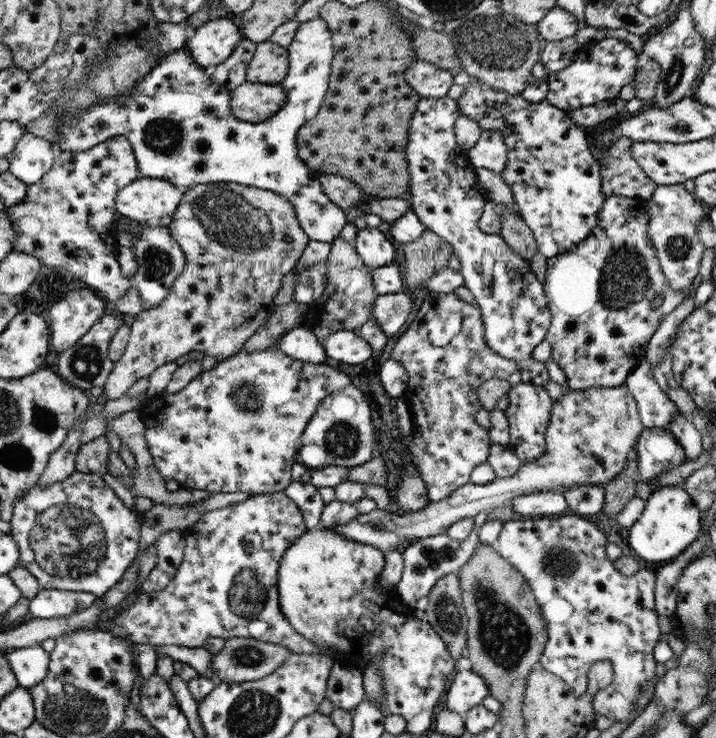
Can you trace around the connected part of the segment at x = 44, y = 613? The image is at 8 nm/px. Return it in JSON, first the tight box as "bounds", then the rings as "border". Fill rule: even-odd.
{"bounds":[27,589,96,619],"border":[[[40,589],[38,595],[28,601],[27,618],[50,619],[72,616],[80,610],[90,608],[96,602],[94,593],[62,589]]]}

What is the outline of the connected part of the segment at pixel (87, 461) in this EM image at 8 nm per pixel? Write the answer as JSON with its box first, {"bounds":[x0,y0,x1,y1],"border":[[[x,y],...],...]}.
{"bounds":[77,435,110,475],"border":[[[104,435],[83,444],[77,454],[77,471],[101,475],[109,472],[110,449],[110,444]]]}

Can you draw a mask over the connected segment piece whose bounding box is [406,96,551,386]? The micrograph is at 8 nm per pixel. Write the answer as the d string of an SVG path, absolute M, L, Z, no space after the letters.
M444 96L442 98L420 98L416 104L414 116L410 118L410 138L406 144L408 173L410 186L408 198L411 210L418 220L432 232L452 245L460 261L460 270L464 278L464 286L473 294L479 306L484 324L484 340L493 354L498 357L515 360L520 368L523 384L544 386L550 381L546 366L533 358L533 350L545 340L551 323L551 312L542 283L533 273L530 263L516 254L500 234L484 234L478 226L479 218L487 203L487 192L482 184L476 181L475 167L470 164L466 150L458 146L454 123L458 118L459 106L456 100Z

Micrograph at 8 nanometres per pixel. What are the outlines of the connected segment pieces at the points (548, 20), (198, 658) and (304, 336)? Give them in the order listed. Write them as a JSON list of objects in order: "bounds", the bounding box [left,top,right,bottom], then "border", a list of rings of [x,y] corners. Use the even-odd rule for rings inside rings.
[{"bounds":[536,6,580,43],"border":[[[558,6],[552,8],[536,26],[538,26],[538,36],[540,36],[541,41],[547,43],[552,42],[552,40],[572,37],[580,30],[576,18]]]},{"bounds":[154,645,214,679],"border":[[[158,645],[154,646],[154,648],[157,651],[157,658],[163,655],[170,656],[174,662],[180,661],[194,667],[200,676],[214,679],[212,664],[210,664],[213,654],[203,646],[190,649],[176,645]]]},{"bounds":[277,326,327,365],"border":[[[294,326],[292,330],[288,330],[278,340],[277,346],[289,358],[301,359],[301,362],[318,365],[325,365],[327,362],[323,343],[318,342],[316,335],[306,326]]]}]

